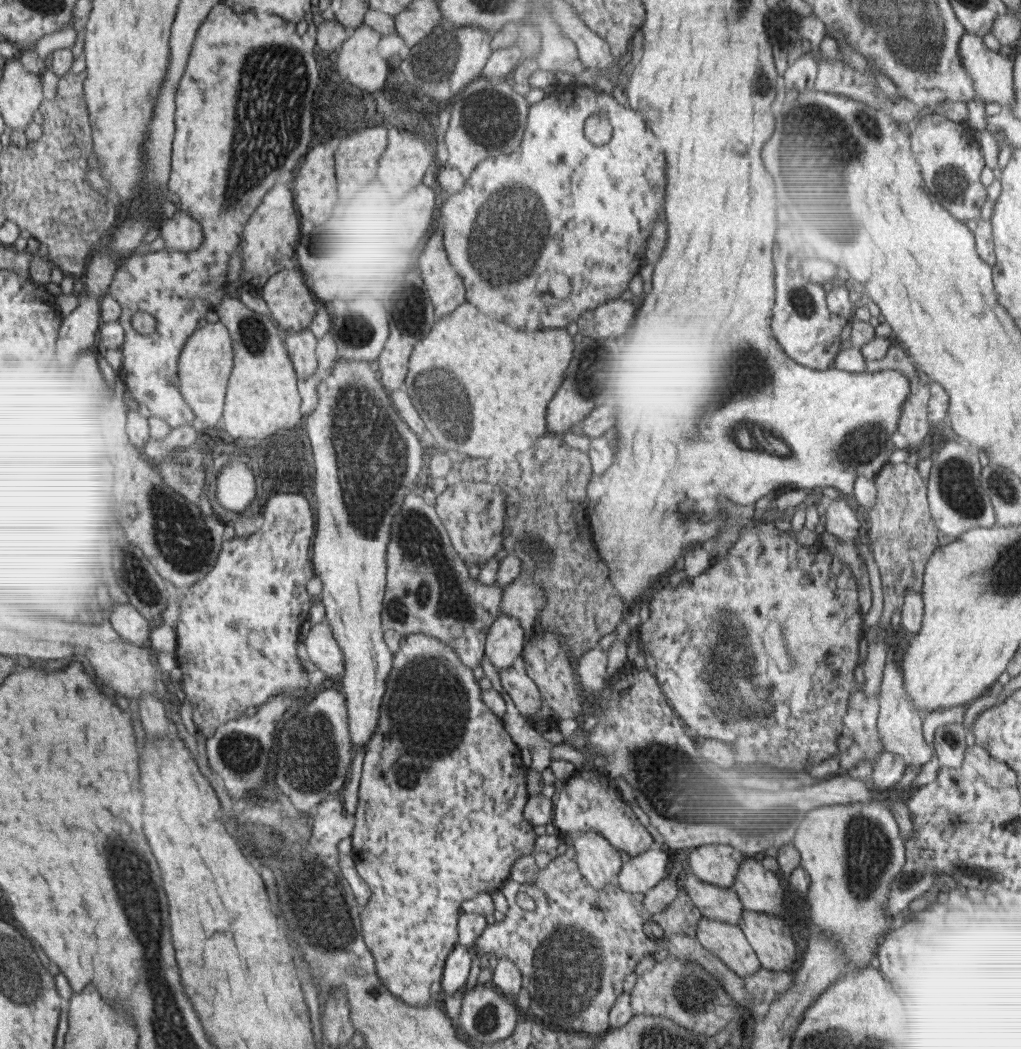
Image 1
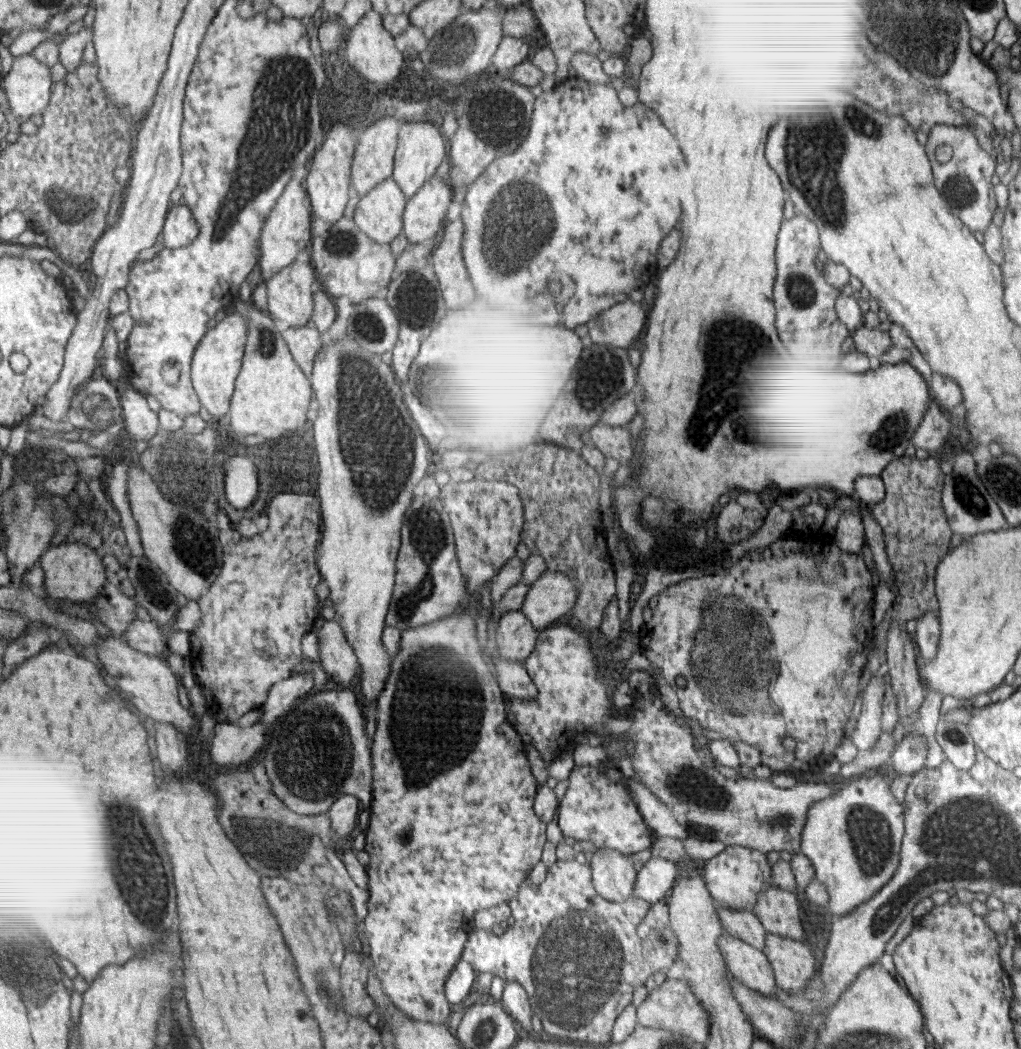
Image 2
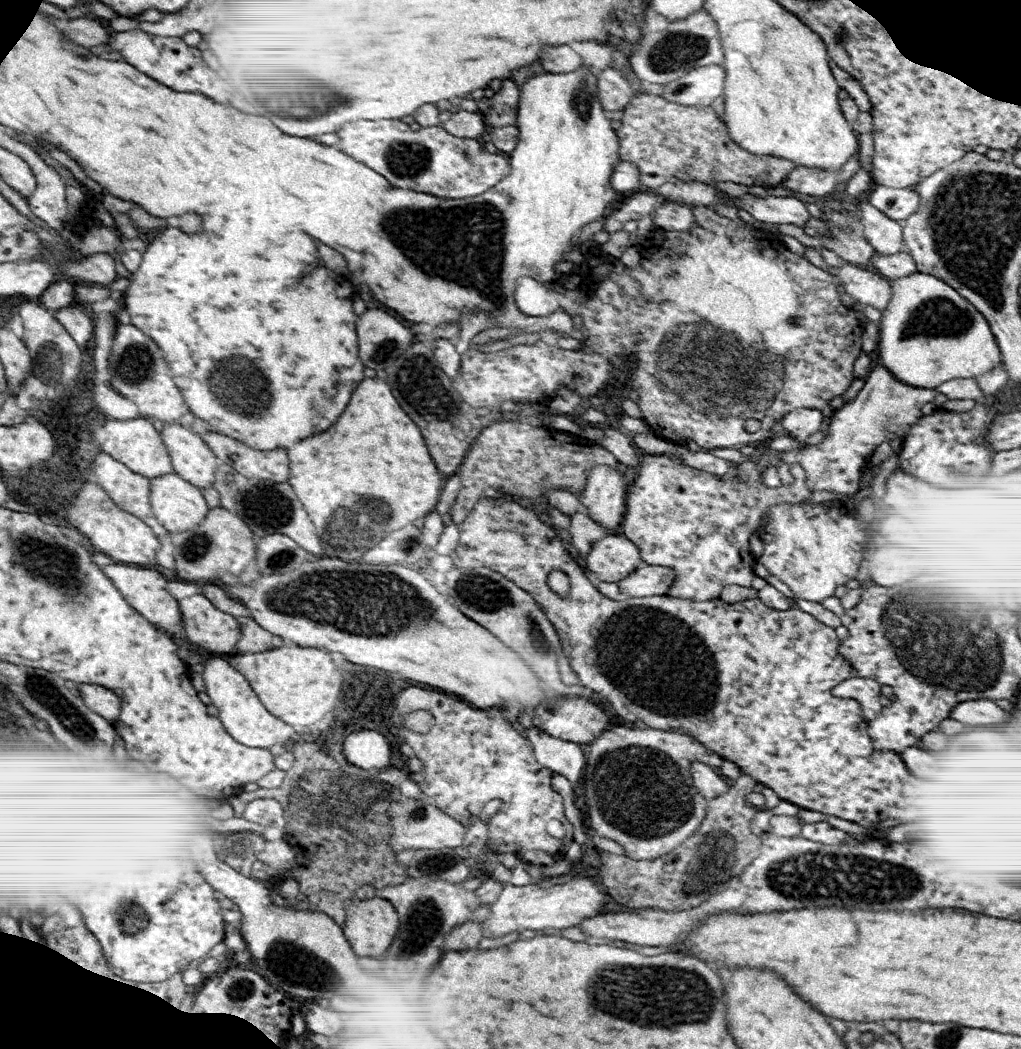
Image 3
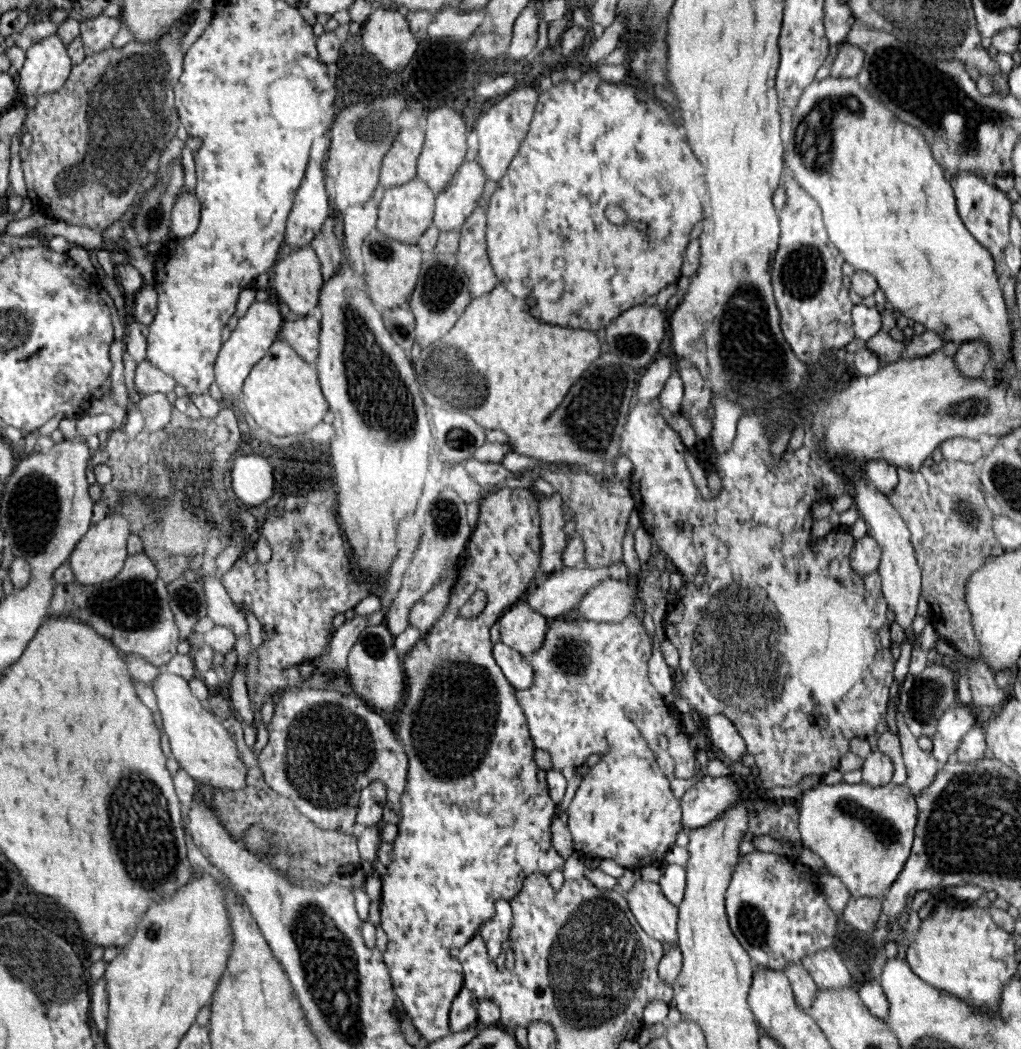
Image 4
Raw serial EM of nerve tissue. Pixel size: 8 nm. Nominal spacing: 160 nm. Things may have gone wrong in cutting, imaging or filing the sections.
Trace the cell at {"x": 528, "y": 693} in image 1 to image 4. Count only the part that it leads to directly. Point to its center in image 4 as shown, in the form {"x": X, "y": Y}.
{"x": 517, "y": 668}

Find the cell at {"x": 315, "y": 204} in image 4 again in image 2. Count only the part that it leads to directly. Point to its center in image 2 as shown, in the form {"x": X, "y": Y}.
{"x": 288, "y": 230}

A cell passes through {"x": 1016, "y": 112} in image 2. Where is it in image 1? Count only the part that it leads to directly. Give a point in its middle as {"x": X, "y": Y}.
{"x": 993, "y": 74}

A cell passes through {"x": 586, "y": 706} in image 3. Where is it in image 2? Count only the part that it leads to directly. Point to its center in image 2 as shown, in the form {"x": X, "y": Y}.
{"x": 338, "y": 659}

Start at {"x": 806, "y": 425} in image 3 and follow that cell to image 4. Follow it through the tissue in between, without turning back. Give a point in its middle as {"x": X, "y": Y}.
{"x": 721, "y": 732}

